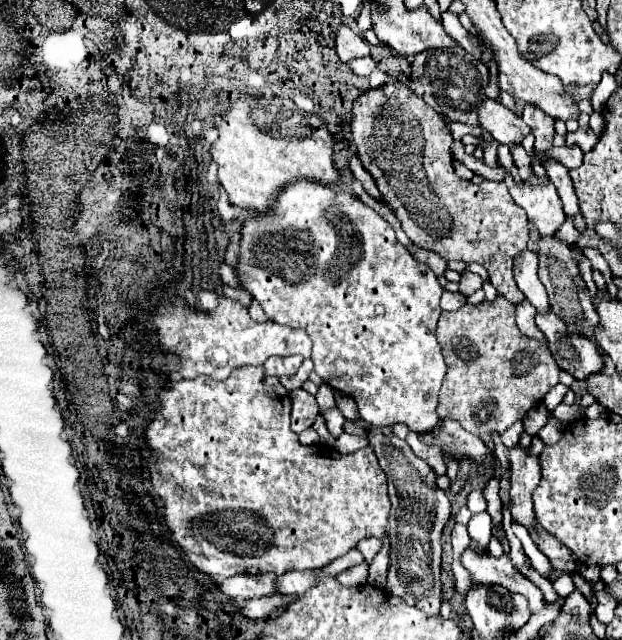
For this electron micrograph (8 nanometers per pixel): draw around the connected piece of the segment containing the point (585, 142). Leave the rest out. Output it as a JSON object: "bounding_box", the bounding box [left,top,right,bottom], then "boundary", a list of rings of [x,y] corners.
{"bounding_box":[566,129,598,153],"boundary":[[[578,129],[576,133],[566,133],[566,145],[578,145],[584,153],[588,153],[594,145],[596,145],[598,137],[588,129],[588,131],[582,131]]]}

